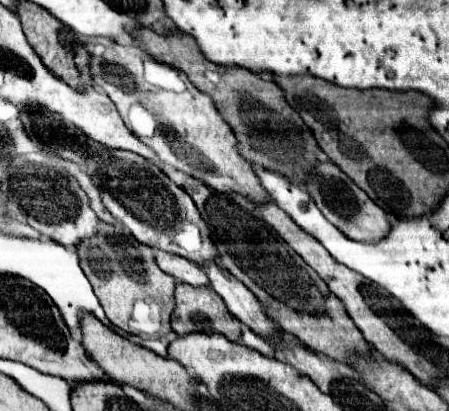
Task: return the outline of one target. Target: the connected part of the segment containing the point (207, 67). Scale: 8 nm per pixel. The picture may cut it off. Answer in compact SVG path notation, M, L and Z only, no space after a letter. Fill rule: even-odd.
M141 28L137 36L137 44L145 52L153 54L153 58L163 64L185 70L185 74L189 74L189 80L213 98L215 106L221 110L221 116L233 126L239 150L245 160L265 170L279 172L285 178L297 178L301 182L309 172L313 172L311 162L319 162L321 150L309 126L301 120L297 110L287 104L283 90L273 80L263 80L261 76L239 66L225 68L209 62L199 50L197 42L191 36L181 36L179 32L161 36L149 28Z

